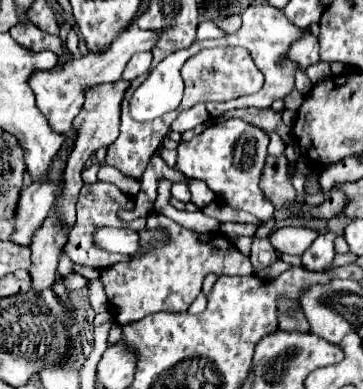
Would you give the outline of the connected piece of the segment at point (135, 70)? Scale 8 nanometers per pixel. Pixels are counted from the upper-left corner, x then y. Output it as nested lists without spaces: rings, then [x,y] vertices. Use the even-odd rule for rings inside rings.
[[[139,52],[139,54],[135,54],[135,56],[129,60],[129,64],[127,64],[125,72],[123,72],[123,78],[125,78],[125,80],[133,80],[133,78],[145,74],[145,72],[151,68],[151,58],[153,58],[151,52]]]

